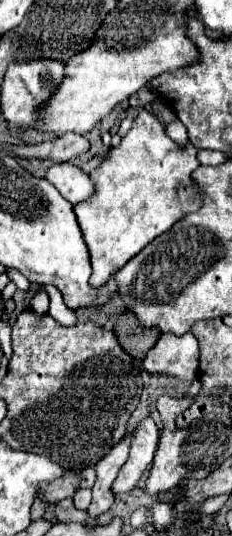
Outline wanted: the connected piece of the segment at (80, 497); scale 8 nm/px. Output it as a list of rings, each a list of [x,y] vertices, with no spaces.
[[[80,488],[80,490],[76,490],[76,494],[74,494],[74,506],[76,506],[78,510],[86,510],[88,504],[90,504],[90,500],[92,500],[92,490],[90,490],[90,488]]]

